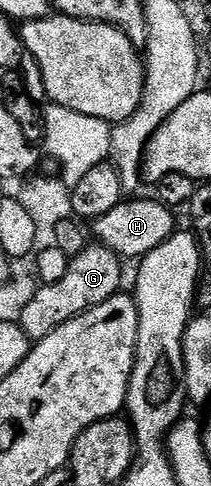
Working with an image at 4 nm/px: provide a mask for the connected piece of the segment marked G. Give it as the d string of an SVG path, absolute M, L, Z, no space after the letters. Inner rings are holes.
M97 242L87 243L81 254L71 259L68 270L60 282L42 284L35 290L35 296L16 323L24 330L24 334L31 342L48 338L52 330L64 326L72 318L84 314L89 308L100 306L100 302L108 302L108 298L119 295L122 284L123 261L110 248Z

